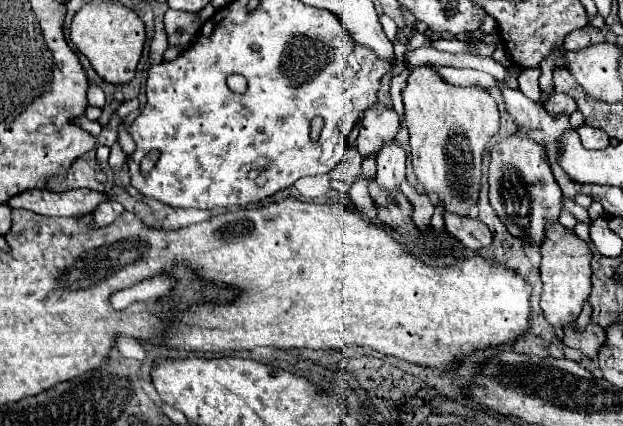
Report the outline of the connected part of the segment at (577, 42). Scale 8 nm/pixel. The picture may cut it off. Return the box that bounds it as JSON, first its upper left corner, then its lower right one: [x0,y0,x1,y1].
[566,26,598,50]

